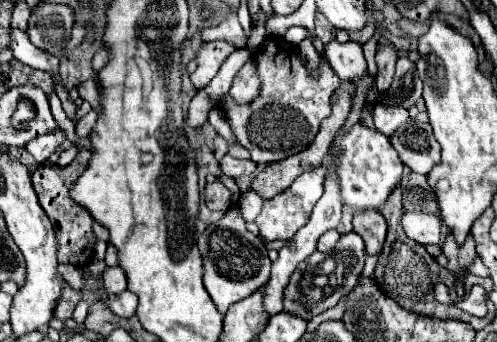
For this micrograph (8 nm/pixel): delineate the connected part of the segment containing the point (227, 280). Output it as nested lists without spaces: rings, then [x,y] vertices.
[[[229,208],[217,224],[209,224],[197,238],[199,252],[203,256],[203,284],[215,302],[217,310],[225,314],[231,304],[247,298],[269,280],[271,260],[265,244],[245,228],[245,220],[237,208]]]

